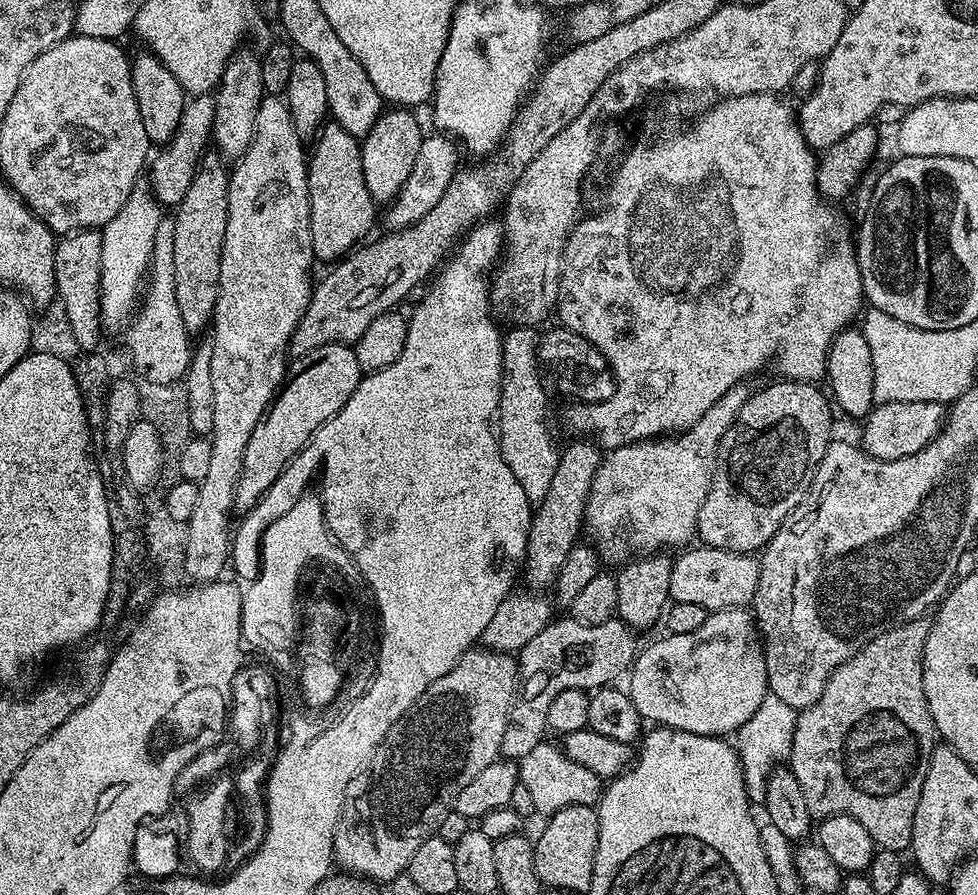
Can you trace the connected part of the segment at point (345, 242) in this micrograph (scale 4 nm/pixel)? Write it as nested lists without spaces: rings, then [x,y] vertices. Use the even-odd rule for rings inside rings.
[[[328,122],[314,143],[307,157],[312,254],[317,261],[339,262],[363,241],[360,239],[375,226],[376,220],[378,224],[378,205],[370,190],[366,190],[366,178],[362,178],[361,141],[357,137],[335,122]]]

